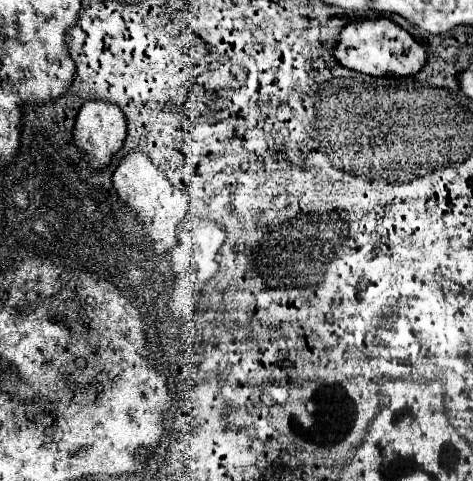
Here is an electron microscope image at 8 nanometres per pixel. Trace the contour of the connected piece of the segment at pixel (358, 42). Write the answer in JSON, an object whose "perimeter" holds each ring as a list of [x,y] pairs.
{"perimeter":[[[386,16],[358,18],[346,24],[340,30],[338,42],[334,46],[334,56],[344,68],[370,76],[412,76],[426,62],[426,52],[422,46],[404,28]]]}

